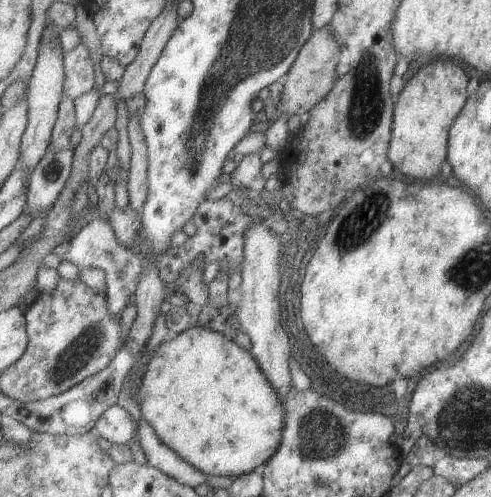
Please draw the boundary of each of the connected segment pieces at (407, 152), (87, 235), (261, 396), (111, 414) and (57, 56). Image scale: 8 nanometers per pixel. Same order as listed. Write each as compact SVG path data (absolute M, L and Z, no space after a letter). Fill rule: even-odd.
M437 59L418 70L402 88L396 101L388 158L395 174L403 178L415 176L421 181L421 178L431 180L441 172L443 162L448 161L451 127L469 101L467 82L469 76L461 64L452 59Z
M94 216L78 234L70 240L70 247L64 259L73 263L82 271L86 268L101 268L108 273L107 310L115 316L121 316L125 306L139 290L139 278L143 278L143 255L132 252L118 240L114 226L107 218Z
M204 321L181 332L173 340L161 343L155 351L137 396L142 416L153 425L157 436L181 458L209 476L242 477L261 470L281 446L286 406L252 351L228 340L223 333L211 330Z
M115 405L101 416L95 432L115 445L128 444L137 434L135 426L131 412Z
M47 18L47 26L43 30L39 46L39 58L36 64L34 75L30 78L27 85L27 95L30 106L29 126L23 135L21 167L29 172L33 172L39 161L47 154L47 149L52 142L52 136L59 120L60 104L65 95L65 51L61 47L59 35L62 29Z

